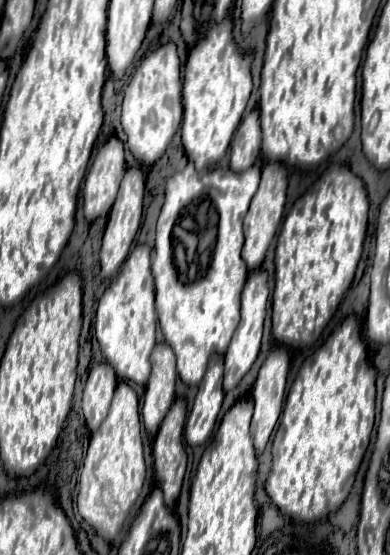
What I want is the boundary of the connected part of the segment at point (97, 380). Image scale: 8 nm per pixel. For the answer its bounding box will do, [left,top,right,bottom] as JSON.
[82,362,118,432]

